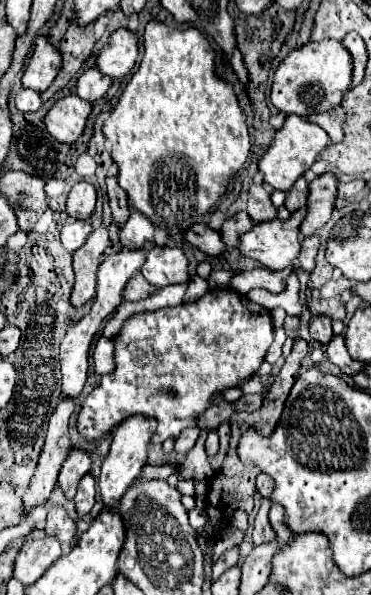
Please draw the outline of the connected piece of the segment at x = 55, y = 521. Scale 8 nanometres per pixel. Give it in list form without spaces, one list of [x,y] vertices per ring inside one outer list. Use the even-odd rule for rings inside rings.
[[[52,507],[46,519],[46,533],[58,537],[60,543],[70,543],[74,531],[76,523],[68,517],[68,513],[62,507]]]

